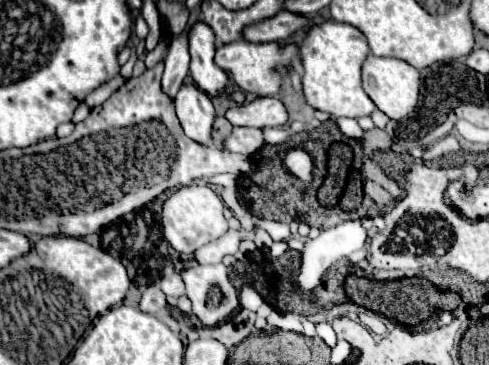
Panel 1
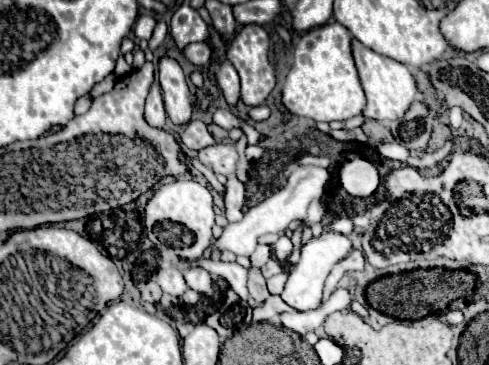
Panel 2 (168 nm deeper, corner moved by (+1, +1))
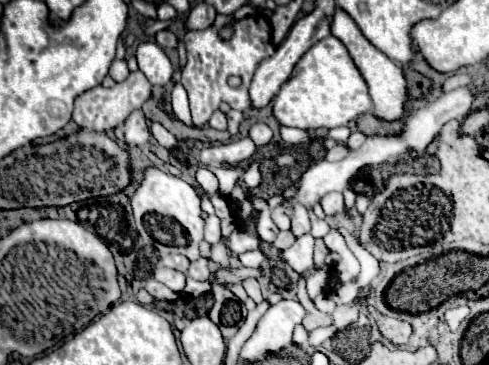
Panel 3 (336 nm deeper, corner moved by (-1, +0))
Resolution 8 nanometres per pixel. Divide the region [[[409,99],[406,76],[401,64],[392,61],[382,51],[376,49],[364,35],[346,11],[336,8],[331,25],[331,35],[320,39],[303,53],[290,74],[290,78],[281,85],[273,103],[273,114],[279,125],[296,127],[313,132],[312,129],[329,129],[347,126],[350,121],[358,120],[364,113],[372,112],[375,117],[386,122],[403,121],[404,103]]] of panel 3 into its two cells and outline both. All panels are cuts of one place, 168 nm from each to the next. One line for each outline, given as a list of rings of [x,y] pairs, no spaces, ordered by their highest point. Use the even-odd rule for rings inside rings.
[[[336,8],[336,12],[334,12],[331,35],[339,37],[340,41],[344,43],[344,46],[348,49],[348,53],[350,53],[350,57],[354,60],[356,68],[360,71],[360,75],[362,75],[362,78],[366,81],[373,104],[373,109],[371,109],[372,114],[386,122],[403,121],[405,117],[404,103],[406,103],[409,97],[408,85],[402,65],[395,63],[395,61],[386,57],[382,51],[376,49],[376,47],[362,35],[358,25],[354,23],[350,15],[340,8]]]
[[[335,35],[320,39],[306,53],[303,53],[298,63],[294,65],[290,78],[281,85],[273,103],[273,114],[279,125],[296,127],[310,132],[313,132],[312,129],[324,129],[323,132],[326,132],[329,129],[347,126],[350,121],[358,120],[358,117],[364,113],[371,112],[371,109],[373,109],[373,104],[366,81],[360,75],[344,43]]]

